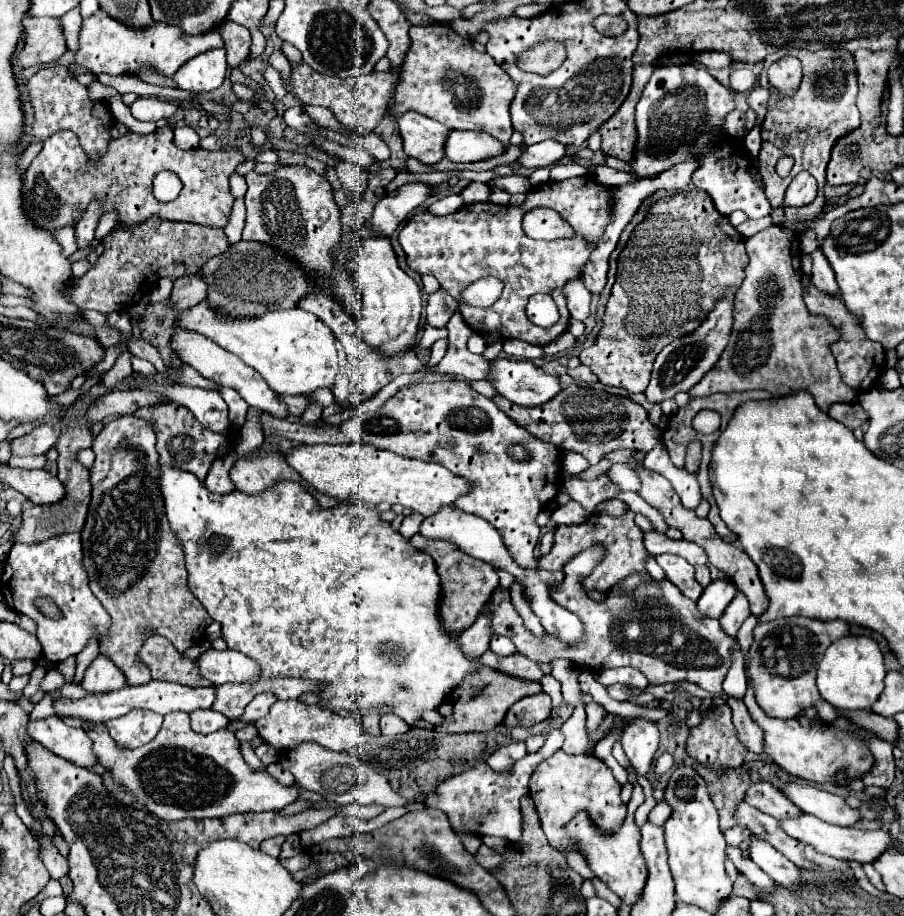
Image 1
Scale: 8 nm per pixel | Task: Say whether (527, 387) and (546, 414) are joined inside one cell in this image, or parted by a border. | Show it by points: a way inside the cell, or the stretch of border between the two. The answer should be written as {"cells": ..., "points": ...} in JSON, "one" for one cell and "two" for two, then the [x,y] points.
{"cells":"two","points":[[499,394],[517,405],[523,405],[524,408],[536,408],[553,399],[562,388]]}

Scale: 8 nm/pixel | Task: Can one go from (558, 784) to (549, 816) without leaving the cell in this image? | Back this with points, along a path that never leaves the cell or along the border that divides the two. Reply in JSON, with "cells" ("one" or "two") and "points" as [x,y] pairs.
{"cells":"one","points":[[557,801]]}

